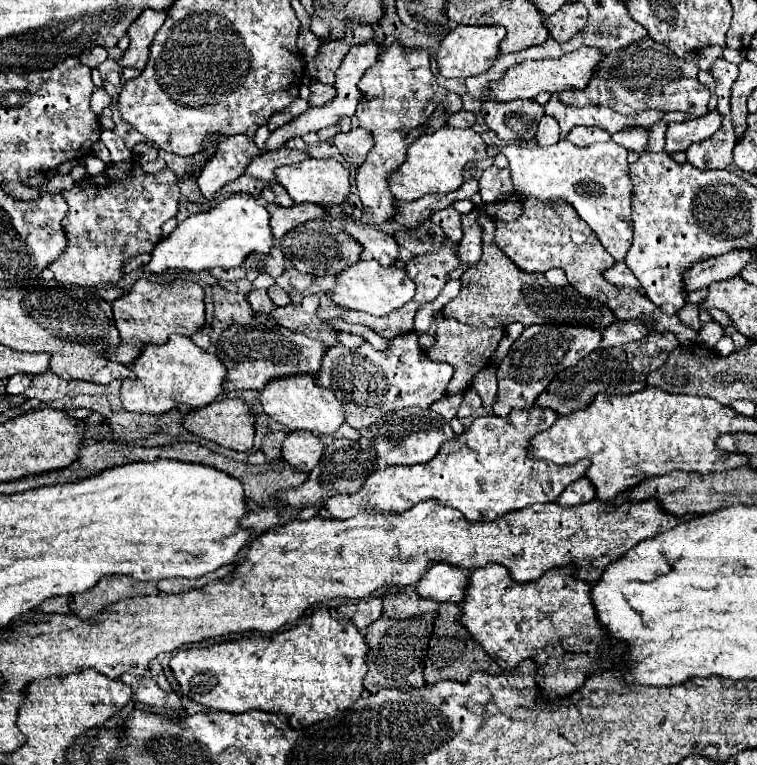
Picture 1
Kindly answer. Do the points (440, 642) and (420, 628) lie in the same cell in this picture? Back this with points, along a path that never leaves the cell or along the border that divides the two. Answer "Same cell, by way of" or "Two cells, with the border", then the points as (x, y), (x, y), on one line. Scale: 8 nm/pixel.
Two cells, with the border (426, 684), (424, 680), (424, 660), (428, 651), (428, 642), (432, 635), (433, 625), (439, 614), (440, 603)

